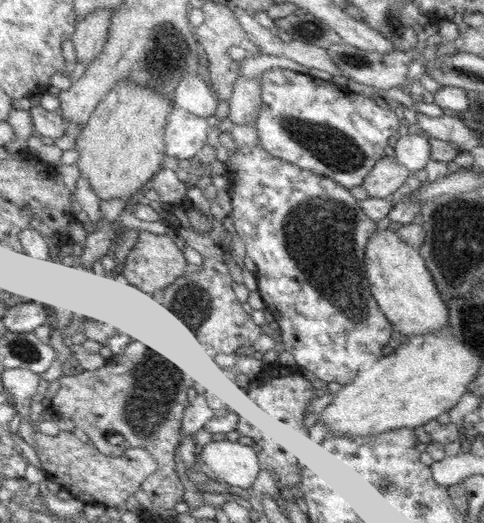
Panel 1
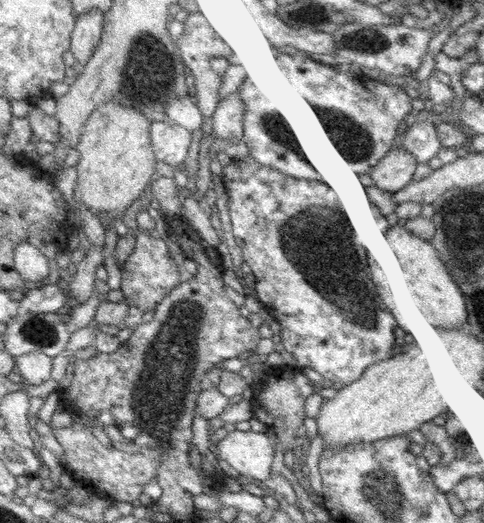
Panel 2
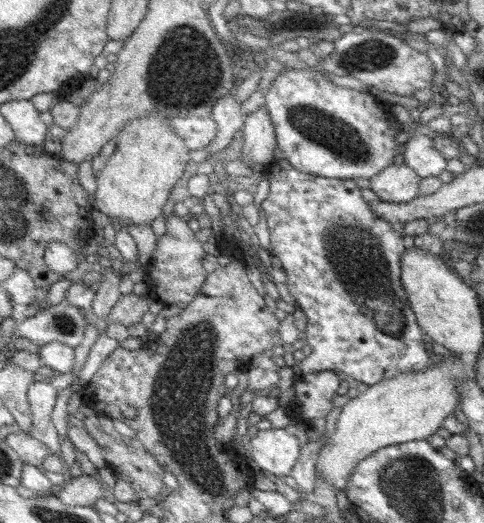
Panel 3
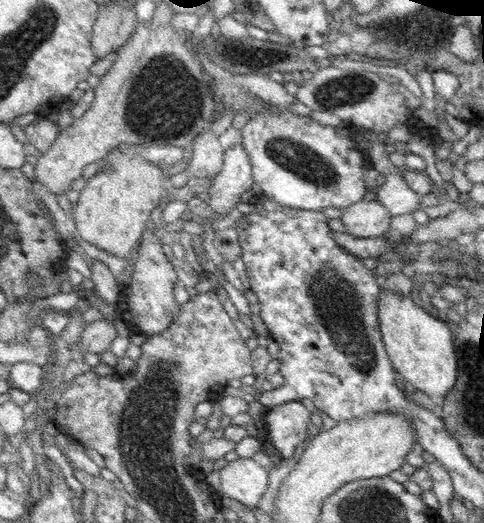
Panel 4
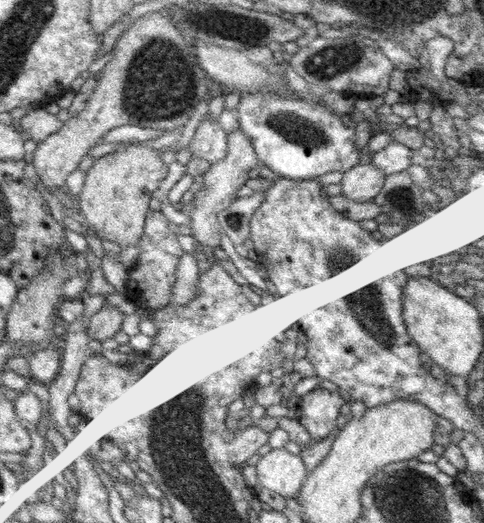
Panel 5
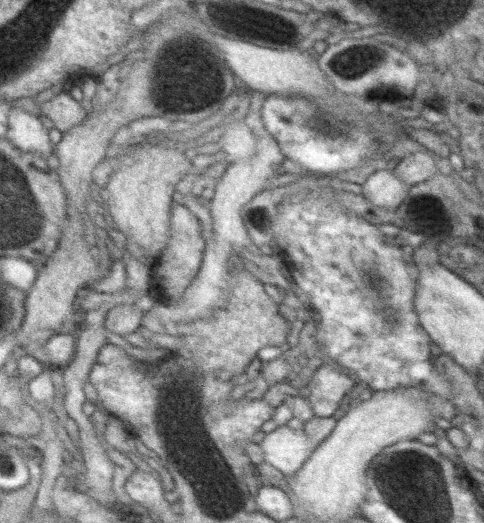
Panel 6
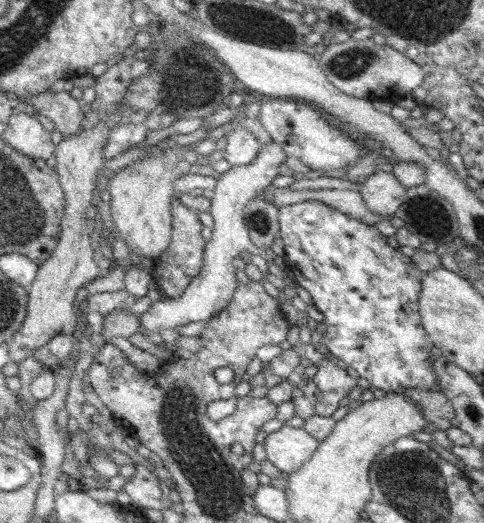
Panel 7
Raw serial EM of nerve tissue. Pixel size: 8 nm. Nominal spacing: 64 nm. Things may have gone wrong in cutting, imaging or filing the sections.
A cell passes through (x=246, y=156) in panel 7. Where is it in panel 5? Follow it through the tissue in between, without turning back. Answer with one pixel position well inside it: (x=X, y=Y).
(x=209, y=142)

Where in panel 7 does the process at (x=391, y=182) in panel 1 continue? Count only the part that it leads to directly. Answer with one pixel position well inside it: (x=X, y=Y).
(x=382, y=193)

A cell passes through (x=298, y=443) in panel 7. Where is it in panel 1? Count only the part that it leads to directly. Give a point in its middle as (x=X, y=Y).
(x=235, y=464)

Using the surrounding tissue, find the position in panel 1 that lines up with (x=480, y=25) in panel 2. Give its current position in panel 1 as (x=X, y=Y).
(x=463, y=49)

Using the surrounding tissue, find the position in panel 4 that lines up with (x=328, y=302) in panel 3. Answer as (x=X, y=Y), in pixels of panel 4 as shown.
(x=298, y=334)

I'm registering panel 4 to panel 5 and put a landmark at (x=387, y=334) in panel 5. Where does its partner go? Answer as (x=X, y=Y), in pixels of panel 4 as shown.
(x=366, y=354)

